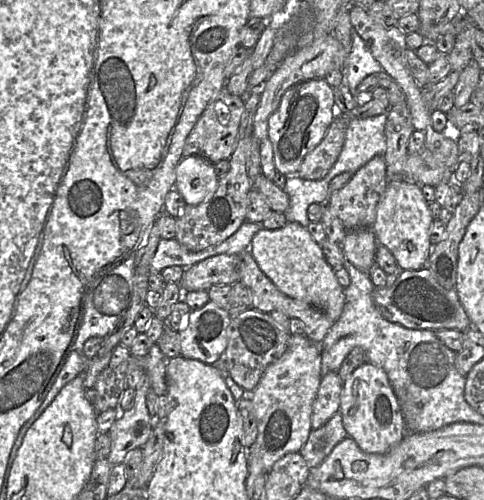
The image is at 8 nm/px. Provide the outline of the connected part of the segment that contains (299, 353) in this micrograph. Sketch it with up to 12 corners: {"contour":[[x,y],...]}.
{"contour":[[290,335],[249,393],[266,474],[312,430],[320,344]]}

